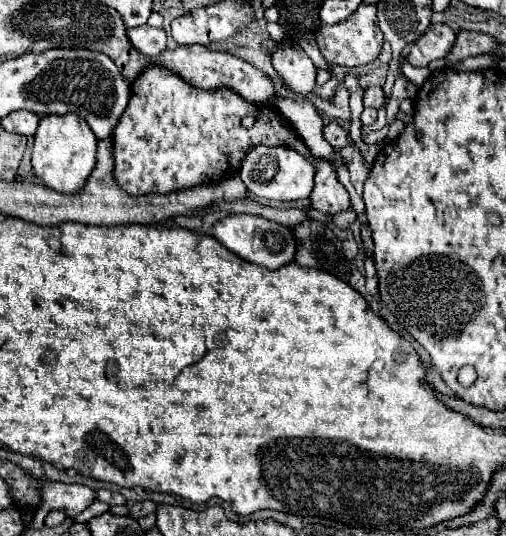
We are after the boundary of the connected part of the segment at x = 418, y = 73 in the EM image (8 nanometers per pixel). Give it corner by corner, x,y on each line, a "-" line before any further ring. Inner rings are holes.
403,62
403,64
401,64
401,70
403,70
403,74
418,87
421,87
423,82
432,74
429,68
413,68
409,62

